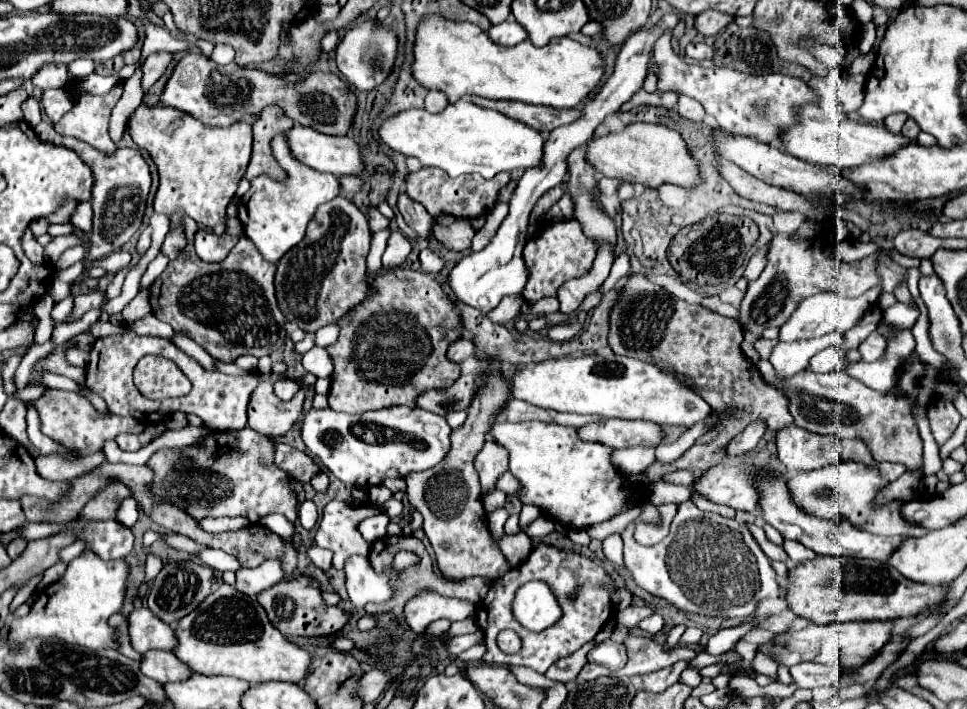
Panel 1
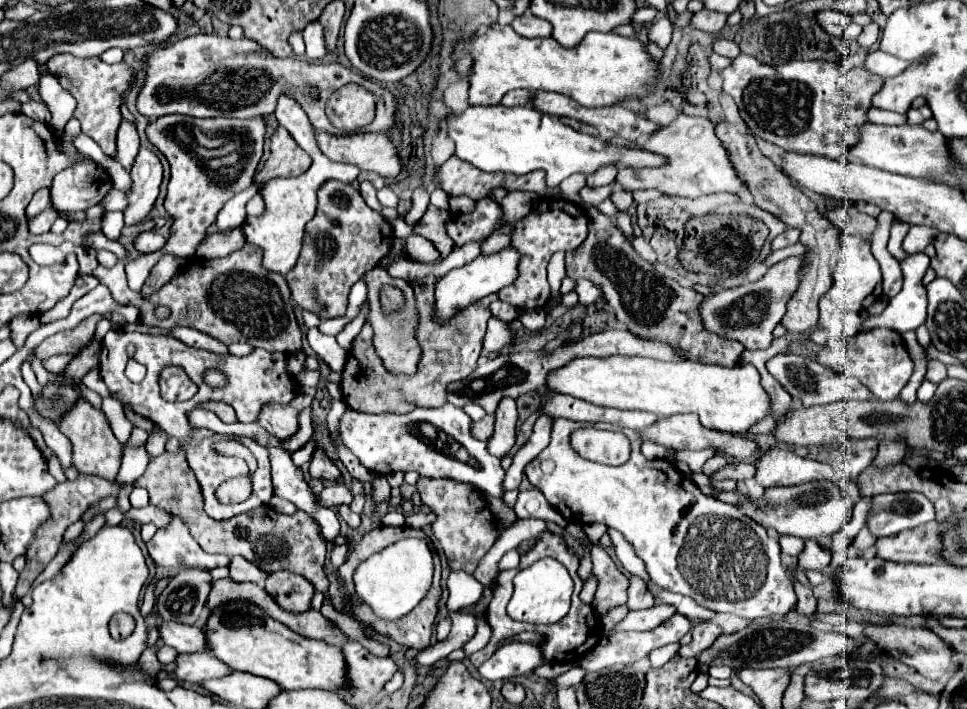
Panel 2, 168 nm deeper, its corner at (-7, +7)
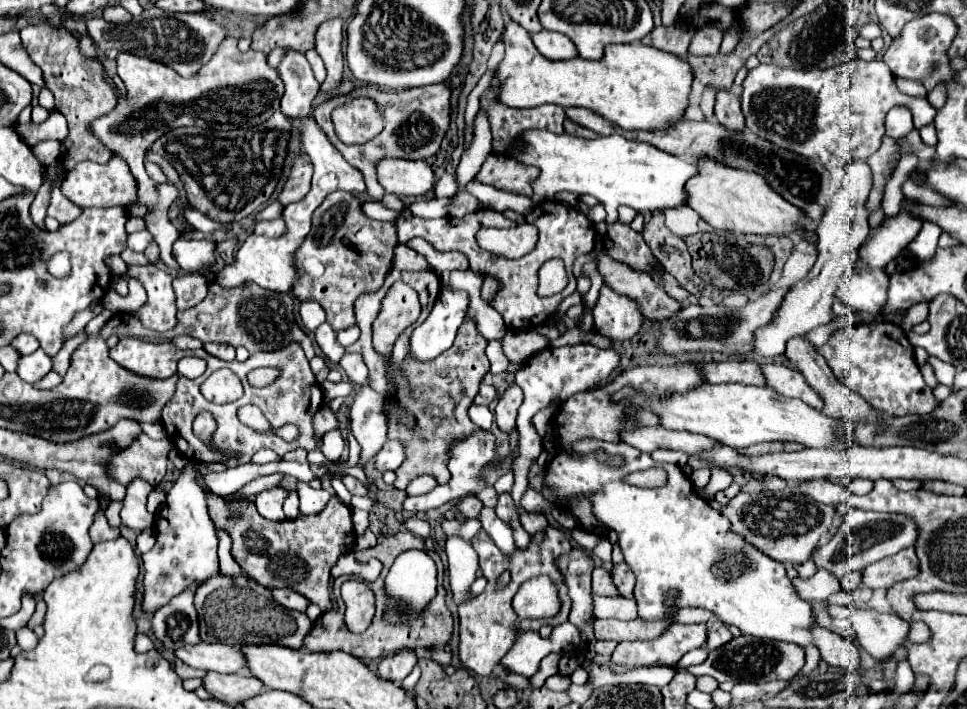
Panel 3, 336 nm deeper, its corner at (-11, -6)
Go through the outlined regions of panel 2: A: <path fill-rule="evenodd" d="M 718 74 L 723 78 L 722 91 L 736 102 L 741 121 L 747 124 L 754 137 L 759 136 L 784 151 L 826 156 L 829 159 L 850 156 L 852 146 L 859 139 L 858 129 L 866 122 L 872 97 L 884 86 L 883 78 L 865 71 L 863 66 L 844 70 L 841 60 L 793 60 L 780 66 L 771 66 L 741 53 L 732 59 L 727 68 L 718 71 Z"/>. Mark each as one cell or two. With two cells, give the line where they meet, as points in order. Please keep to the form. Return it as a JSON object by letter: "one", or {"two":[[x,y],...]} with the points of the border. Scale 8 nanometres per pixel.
{"A":"one"}

